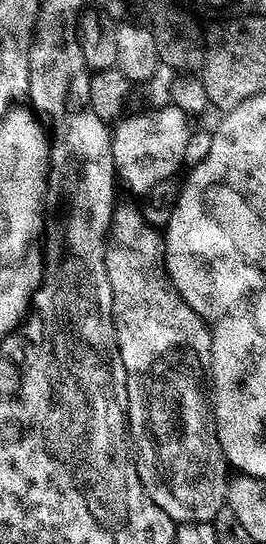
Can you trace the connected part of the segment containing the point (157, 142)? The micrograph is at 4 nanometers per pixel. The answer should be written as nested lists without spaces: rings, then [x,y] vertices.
[[[173,105],[158,110],[143,110],[139,115],[127,114],[113,124],[110,144],[121,186],[123,183],[128,190],[146,197],[153,187],[160,185],[160,181],[177,176],[178,167],[183,166],[184,145],[188,145],[192,124],[188,116]]]

